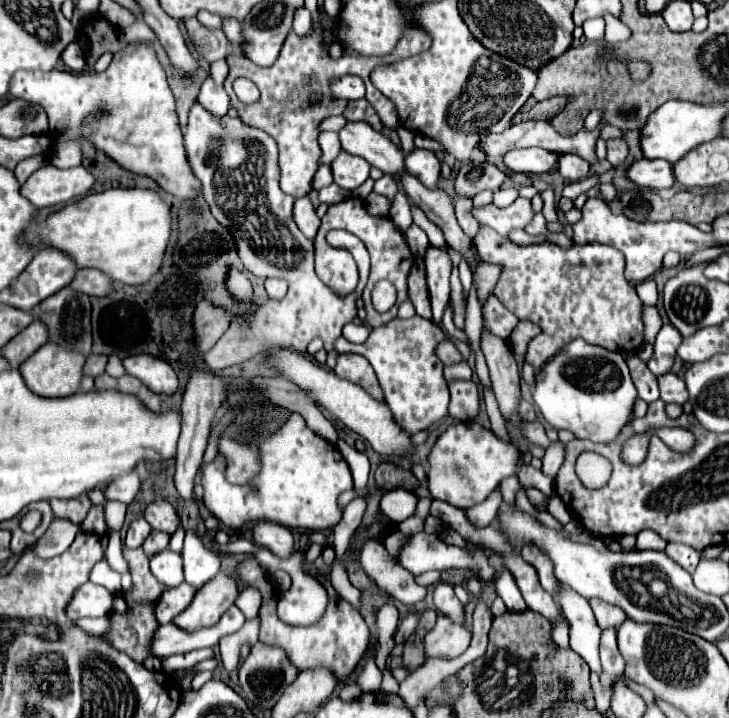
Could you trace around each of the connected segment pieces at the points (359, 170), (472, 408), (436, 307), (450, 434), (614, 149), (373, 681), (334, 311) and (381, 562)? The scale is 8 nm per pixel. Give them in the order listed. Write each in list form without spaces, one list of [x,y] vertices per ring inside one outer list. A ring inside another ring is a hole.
[[[344,150],[340,152],[340,156],[332,162],[332,174],[334,174],[334,182],[346,190],[356,190],[358,186],[364,184],[364,180],[370,176],[370,164],[360,158],[360,156],[352,156],[346,154]]]
[[[448,380],[452,394],[450,416],[458,420],[472,420],[478,414],[478,388],[472,380]]]
[[[428,246],[426,250],[426,272],[428,272],[428,290],[432,300],[432,318],[436,322],[442,320],[444,310],[450,300],[450,270],[452,262],[448,252]]]
[[[460,422],[450,426],[434,444],[428,470],[428,490],[432,498],[444,500],[456,508],[470,508],[482,500],[508,476],[516,476],[522,488],[538,488],[542,494],[550,496],[554,492],[554,478],[546,476],[542,470],[536,470],[530,464],[520,464],[520,454],[514,444],[508,444],[494,436],[492,430],[476,422]]]
[[[614,138],[608,140],[608,162],[616,168],[628,158],[628,144],[624,138]]]
[[[374,650],[366,656],[366,662],[364,662],[364,668],[362,672],[356,676],[356,684],[360,686],[362,692],[376,692],[380,688],[380,682],[382,682],[382,674],[380,670],[376,668],[374,664]]]
[[[194,102],[184,130],[184,148],[188,162],[202,184],[202,196],[214,218],[224,224],[236,238],[238,254],[244,266],[256,276],[278,276],[288,280],[288,294],[282,300],[266,300],[264,310],[248,310],[236,316],[220,342],[210,348],[202,360],[206,366],[226,370],[240,366],[248,370],[250,360],[266,346],[292,346],[306,352],[312,338],[322,338],[326,350],[332,350],[334,338],[342,334],[342,326],[356,316],[356,298],[360,298],[370,270],[366,246],[350,234],[352,256],[356,260],[360,282],[354,292],[340,296],[330,290],[314,272],[312,242],[298,230],[292,218],[294,198],[278,186],[278,148],[270,134],[244,124],[240,118],[214,118],[200,102]]]
[[[366,540],[360,548],[360,564],[364,572],[394,600],[414,606],[424,600],[426,588],[414,582],[414,576],[408,570],[402,570],[398,562],[386,552],[380,540]]]

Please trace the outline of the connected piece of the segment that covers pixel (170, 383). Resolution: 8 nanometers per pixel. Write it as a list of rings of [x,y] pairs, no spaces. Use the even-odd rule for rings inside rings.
[[[136,354],[124,360],[124,368],[130,376],[142,380],[150,390],[172,394],[178,390],[178,376],[174,368],[160,356],[152,354]]]

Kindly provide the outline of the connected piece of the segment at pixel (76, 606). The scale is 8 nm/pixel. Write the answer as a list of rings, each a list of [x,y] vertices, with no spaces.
[[[86,582],[78,594],[74,594],[72,604],[68,614],[78,620],[78,618],[98,618],[98,616],[106,616],[112,610],[112,602],[114,602],[114,594],[108,592],[104,586]]]

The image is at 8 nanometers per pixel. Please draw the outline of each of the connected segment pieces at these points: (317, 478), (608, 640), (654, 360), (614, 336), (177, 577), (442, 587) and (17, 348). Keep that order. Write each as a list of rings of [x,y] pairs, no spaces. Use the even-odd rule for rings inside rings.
[[[292,414],[272,438],[260,444],[260,454],[262,474],[254,482],[258,486],[256,492],[250,486],[230,484],[226,478],[206,478],[204,470],[204,504],[212,516],[230,528],[256,520],[272,520],[288,528],[330,530],[340,522],[342,508],[338,496],[354,486],[350,468],[340,450],[316,436],[300,414]]]
[[[614,628],[602,632],[600,660],[602,660],[600,684],[604,688],[610,688],[624,674],[624,658],[618,652],[618,646],[616,646],[616,630]]]
[[[664,324],[656,336],[654,342],[654,354],[648,362],[648,368],[652,374],[662,376],[666,372],[670,372],[672,364],[674,364],[674,356],[676,356],[676,348],[678,342],[682,342],[680,332],[672,326],[672,324]]]
[[[480,226],[480,232],[474,236],[474,244],[482,260],[494,260],[496,264],[502,264],[502,274],[494,288],[494,294],[500,298],[500,302],[520,320],[532,320],[542,328],[542,334],[538,334],[528,344],[526,362],[530,362],[534,368],[540,368],[548,358],[552,358],[566,342],[574,340],[576,336],[584,338],[590,344],[598,344],[602,348],[618,352],[640,348],[642,300],[638,298],[634,286],[624,278],[624,262],[618,250],[610,250],[610,246],[572,246],[570,250],[562,250],[552,242],[516,246],[514,242],[498,236],[492,228],[486,226]]]
[[[170,548],[160,550],[150,558],[150,570],[166,586],[178,586],[180,582],[184,582],[182,558],[178,552],[172,552]]]
[[[438,582],[434,588],[434,604],[440,612],[444,612],[448,618],[454,618],[456,622],[464,620],[464,608],[460,600],[454,596],[454,590],[446,582]]]
[[[34,320],[26,330],[22,330],[22,334],[14,336],[8,344],[6,350],[2,352],[2,356],[14,366],[18,368],[30,354],[34,354],[40,346],[44,346],[48,342],[48,328],[44,326],[44,322]]]

